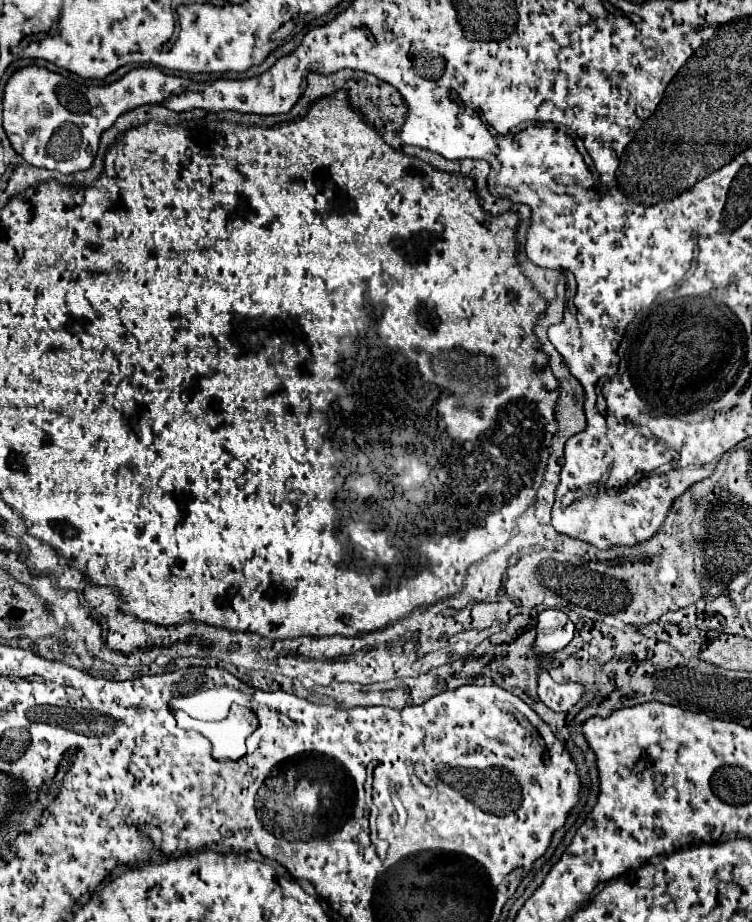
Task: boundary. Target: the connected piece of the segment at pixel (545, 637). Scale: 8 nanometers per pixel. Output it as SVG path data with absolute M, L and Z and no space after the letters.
M545 609L539 615L539 623L537 623L535 655L563 649L569 643L569 639L573 639L573 631L575 631L575 625L563 611Z

